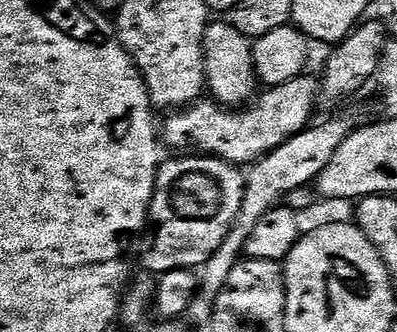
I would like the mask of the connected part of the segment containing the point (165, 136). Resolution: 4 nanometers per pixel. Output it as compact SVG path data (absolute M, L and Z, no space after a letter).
M304 73L304 74L298 75L297 77L293 77L293 81L285 81L285 85L281 85L280 87L272 87L270 89L264 90L262 94L260 94L258 98L256 98L254 102L252 102L250 106L248 106L246 109L231 110L214 101L200 101L197 103L192 103L190 107L185 107L185 108L176 110L174 113L168 114L171 116L168 117L167 124L165 124L164 127L162 124L161 139L162 139L162 142L166 144L166 146L168 143L168 145L171 146L173 150L175 150L172 152L178 153L180 156L209 155L217 159L224 159L224 161L227 163L233 163L236 165L250 165L254 163L256 159L259 159L263 155L266 155L267 152L272 151L273 149L277 149L285 141L289 141L297 133L301 133L302 131L307 130L309 124L312 122L311 114L313 114L315 111L315 103L317 107L317 104L320 102L320 99L321 99L320 80L316 78L316 76L314 79L314 77L311 76L311 73Z

